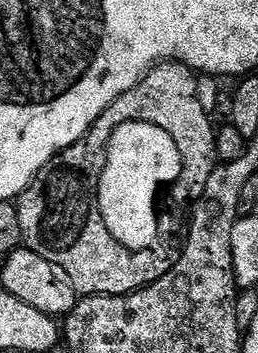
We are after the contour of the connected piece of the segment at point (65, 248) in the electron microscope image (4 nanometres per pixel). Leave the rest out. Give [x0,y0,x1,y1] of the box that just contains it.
[16,62,218,296]

